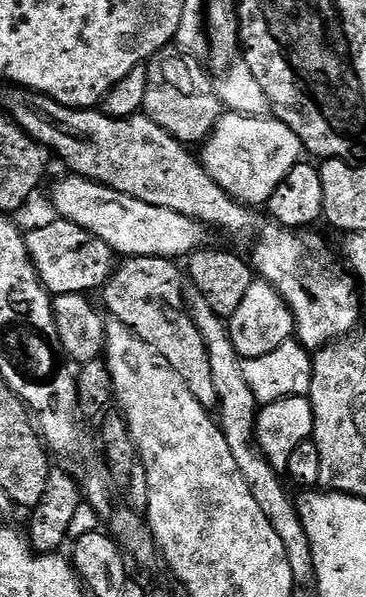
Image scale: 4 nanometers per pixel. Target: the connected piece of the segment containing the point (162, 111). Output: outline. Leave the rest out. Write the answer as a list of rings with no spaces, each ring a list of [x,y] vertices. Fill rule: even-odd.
[[[167,55],[153,56],[146,65],[143,112],[174,140],[188,146],[202,145],[225,114],[223,101],[219,98],[216,85],[207,81],[205,73],[194,72],[190,62],[183,56]]]

